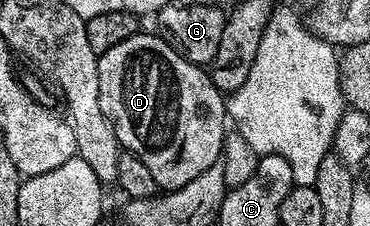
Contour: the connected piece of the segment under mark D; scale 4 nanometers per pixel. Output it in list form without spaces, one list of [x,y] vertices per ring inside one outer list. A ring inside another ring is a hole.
[[[139,34],[133,36],[124,42],[120,42],[116,46],[112,46],[112,50],[108,50],[99,55],[99,104],[103,115],[110,121],[110,126],[114,130],[114,137],[118,140],[118,143],[121,144],[121,147],[125,149],[129,155],[140,158],[140,162],[144,162],[144,166],[148,166],[148,170],[152,170],[152,178],[156,178],[159,189],[173,190],[182,188],[186,183],[192,182],[198,174],[203,174],[210,166],[220,160],[222,141],[225,140],[228,131],[227,101],[224,99],[223,93],[219,92],[216,85],[210,81],[210,73],[205,67],[188,62],[168,41],[163,40],[161,35],[153,35],[154,36],[145,36],[145,34]]]

